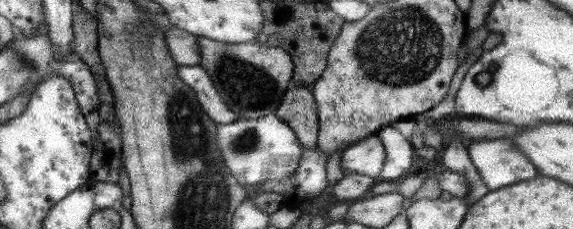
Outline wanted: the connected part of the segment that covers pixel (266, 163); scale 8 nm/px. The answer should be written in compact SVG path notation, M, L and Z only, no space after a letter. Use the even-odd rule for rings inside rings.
M275 113L252 120L238 120L218 128L218 148L232 174L241 185L282 181L296 174L303 158L303 146L295 130Z

